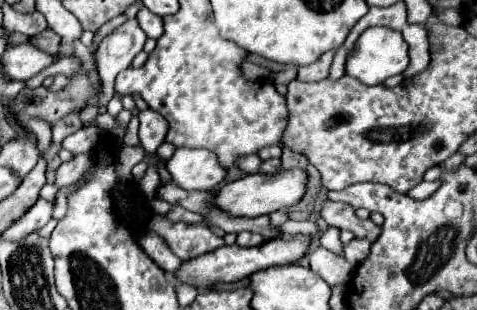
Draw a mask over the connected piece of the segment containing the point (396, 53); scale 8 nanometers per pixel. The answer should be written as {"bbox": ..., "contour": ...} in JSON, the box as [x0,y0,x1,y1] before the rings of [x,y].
{"bbox":[345,28,409,84],"contour":[[[367,28],[359,36],[351,56],[347,58],[345,72],[347,76],[361,80],[363,84],[381,84],[389,76],[401,74],[407,66],[409,66],[409,46],[405,44],[399,32],[389,28]]]}

